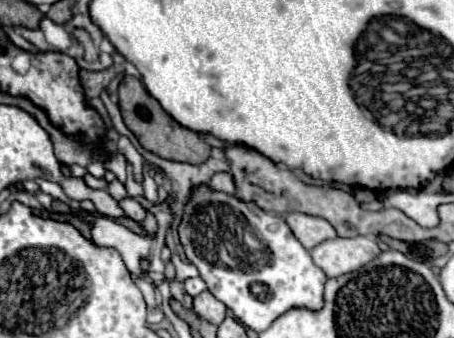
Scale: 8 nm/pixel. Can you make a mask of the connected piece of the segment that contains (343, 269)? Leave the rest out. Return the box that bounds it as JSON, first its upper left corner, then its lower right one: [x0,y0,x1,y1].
[310,236,380,278]

